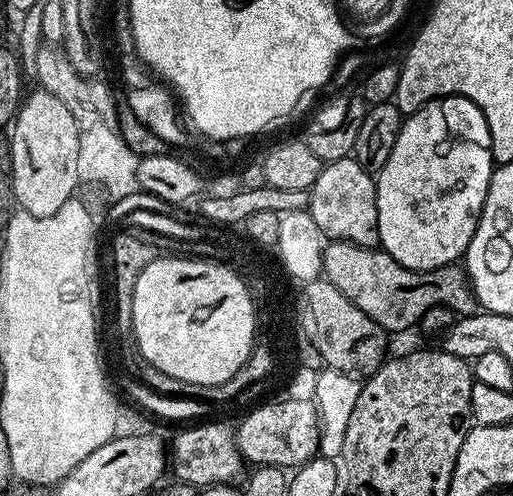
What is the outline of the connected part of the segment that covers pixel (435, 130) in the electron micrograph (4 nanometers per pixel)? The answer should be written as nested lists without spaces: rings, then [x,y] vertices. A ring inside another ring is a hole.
[[[456,94],[434,98],[418,107],[402,122],[387,161],[375,175],[380,250],[409,271],[427,272],[456,264],[469,248],[481,220],[481,210],[494,170],[493,139],[489,135],[485,113],[479,105],[465,95]]]

